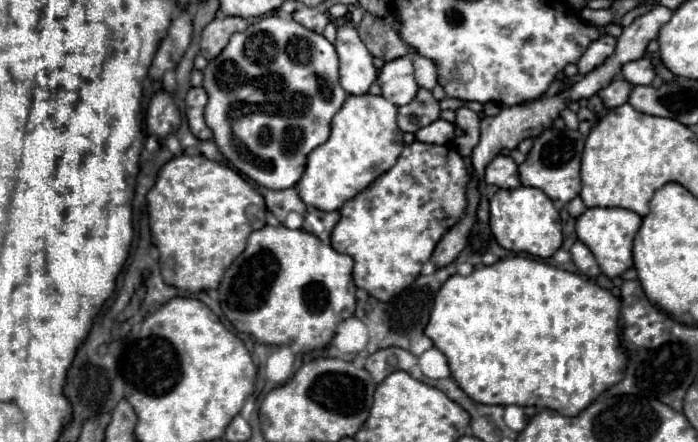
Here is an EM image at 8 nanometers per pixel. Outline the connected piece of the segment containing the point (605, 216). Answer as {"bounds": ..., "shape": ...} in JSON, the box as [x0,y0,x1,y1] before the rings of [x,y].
{"bounds":[576,208,642,278],"shape":[[[588,208],[580,218],[576,218],[576,234],[578,240],[590,248],[602,272],[610,278],[616,278],[632,268],[632,240],[640,224],[642,218],[636,212],[624,208]]]}

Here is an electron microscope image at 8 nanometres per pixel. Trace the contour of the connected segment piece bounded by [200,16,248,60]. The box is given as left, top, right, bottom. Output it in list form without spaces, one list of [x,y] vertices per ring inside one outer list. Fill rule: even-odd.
[[[226,16],[226,18],[216,18],[212,20],[200,40],[200,52],[206,60],[214,60],[228,44],[230,36],[236,32],[244,32],[248,28],[248,20],[238,18],[238,16]]]

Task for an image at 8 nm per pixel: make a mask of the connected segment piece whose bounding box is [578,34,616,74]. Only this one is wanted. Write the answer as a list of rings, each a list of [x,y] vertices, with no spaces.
[[[606,34],[606,36],[594,40],[594,42],[586,48],[582,60],[578,62],[578,72],[580,72],[580,74],[592,72],[592,70],[598,68],[606,58],[610,58],[610,56],[614,54],[614,48],[616,48],[616,38],[614,38],[614,36],[608,36],[608,34]]]

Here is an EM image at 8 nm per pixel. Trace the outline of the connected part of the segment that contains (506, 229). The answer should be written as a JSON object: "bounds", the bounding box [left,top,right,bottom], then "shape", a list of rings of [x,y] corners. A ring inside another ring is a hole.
{"bounds":[490,186,562,258],"shape":[[[532,186],[498,190],[490,200],[490,228],[496,242],[512,252],[550,258],[562,246],[562,226],[558,210],[542,190]]]}

